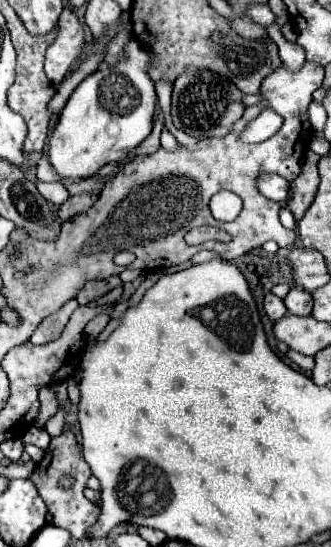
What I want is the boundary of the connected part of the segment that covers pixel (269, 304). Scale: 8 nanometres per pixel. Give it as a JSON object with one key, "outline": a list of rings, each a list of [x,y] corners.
{"outline":[[[271,292],[265,296],[265,302],[263,302],[263,308],[265,308],[265,312],[267,312],[267,316],[273,320],[273,322],[277,322],[279,318],[283,318],[285,314],[287,314],[287,308],[285,308],[285,304],[283,304],[283,300],[279,298],[279,296],[273,296]]]}

